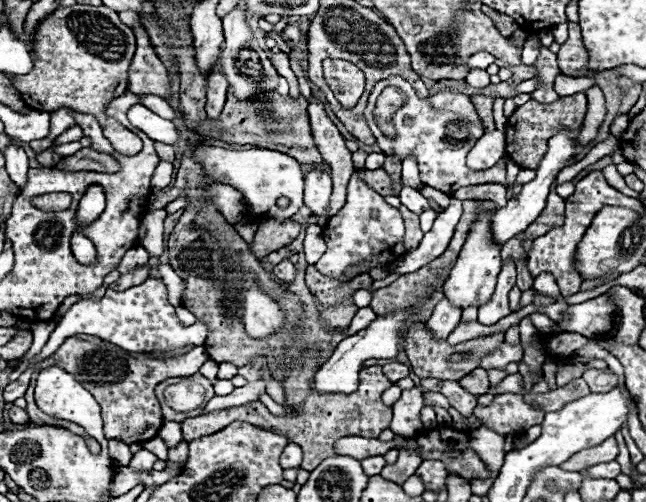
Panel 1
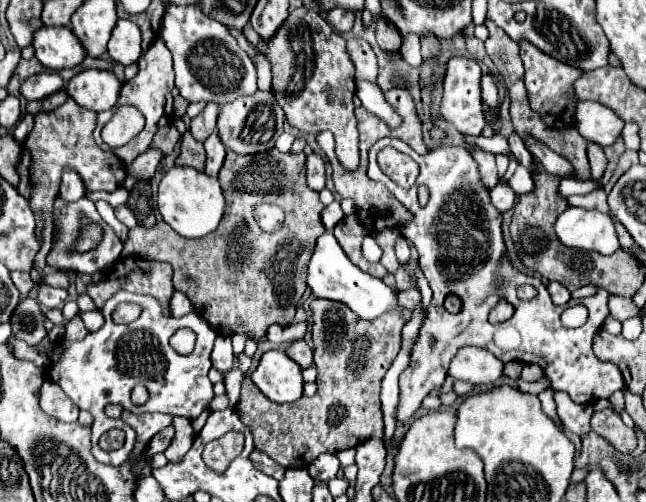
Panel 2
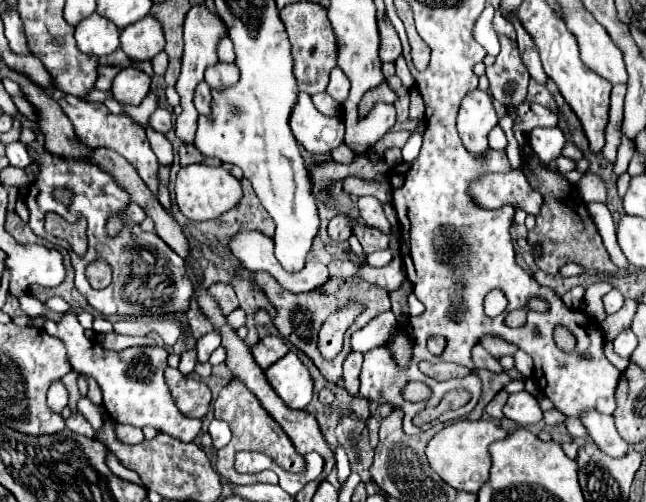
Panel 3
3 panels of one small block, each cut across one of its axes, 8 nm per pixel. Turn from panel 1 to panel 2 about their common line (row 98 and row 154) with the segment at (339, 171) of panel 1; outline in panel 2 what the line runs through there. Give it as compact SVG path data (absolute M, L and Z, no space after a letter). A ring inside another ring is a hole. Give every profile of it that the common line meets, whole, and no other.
M310 154L306 162L308 172L308 186L316 192L320 192L326 186L326 164L320 154Z

